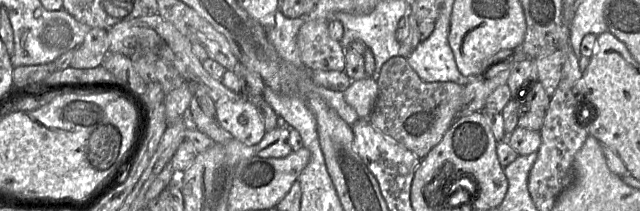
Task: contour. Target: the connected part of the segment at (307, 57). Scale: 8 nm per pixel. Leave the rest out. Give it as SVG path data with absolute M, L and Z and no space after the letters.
M306 20L297 33L302 65L307 70L345 70L345 51L340 41L331 38L328 20Z

